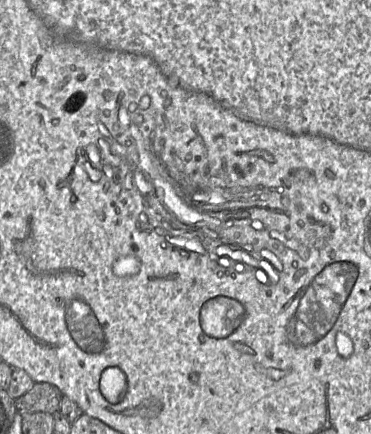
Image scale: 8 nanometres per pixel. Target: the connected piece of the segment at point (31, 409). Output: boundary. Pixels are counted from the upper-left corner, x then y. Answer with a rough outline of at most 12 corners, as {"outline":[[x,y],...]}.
{"outline":[[35,382],[15,399],[21,414],[60,410],[63,394],[48,382]]}

